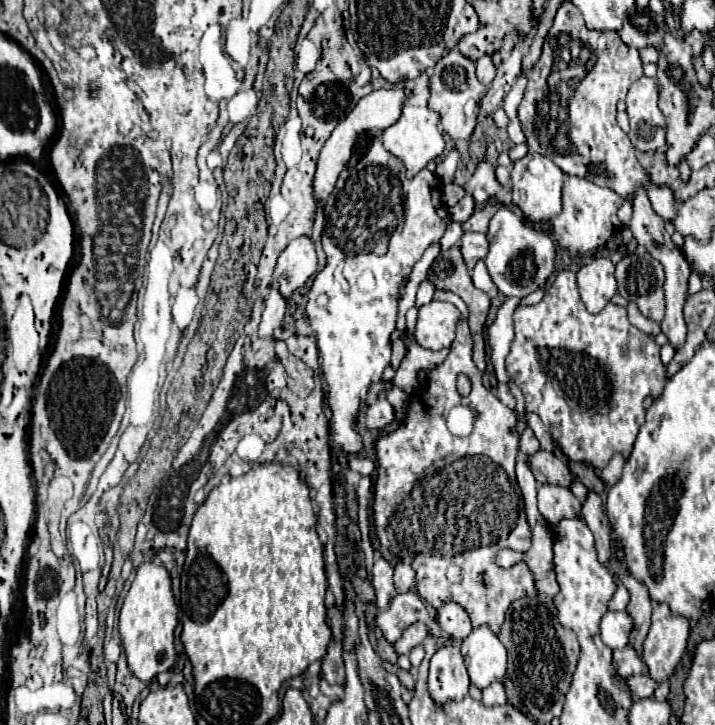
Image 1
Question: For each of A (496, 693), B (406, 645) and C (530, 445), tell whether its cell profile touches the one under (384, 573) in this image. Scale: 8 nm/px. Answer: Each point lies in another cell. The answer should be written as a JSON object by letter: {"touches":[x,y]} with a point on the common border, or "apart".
{"A":"apart","B":"apart","C":"apart"}

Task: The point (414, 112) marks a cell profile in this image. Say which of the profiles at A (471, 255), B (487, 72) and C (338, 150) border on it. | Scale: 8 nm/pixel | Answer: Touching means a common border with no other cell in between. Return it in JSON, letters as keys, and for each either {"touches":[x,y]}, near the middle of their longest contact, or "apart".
{"A":"apart","B":"apart","C":{"touches":[396,119]}}

